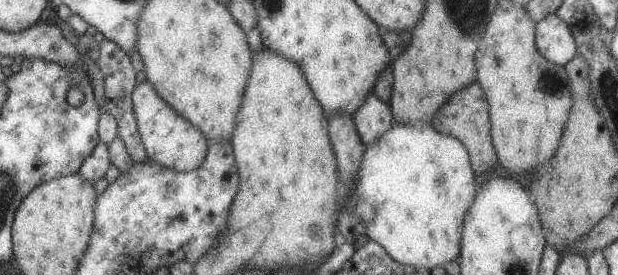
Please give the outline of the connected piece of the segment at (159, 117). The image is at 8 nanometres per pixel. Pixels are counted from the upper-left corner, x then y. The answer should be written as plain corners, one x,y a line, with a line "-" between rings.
148,81
137,83
132,93
132,102
137,127
148,159
176,172
190,172
202,166
210,141
206,140
206,136
194,124
178,114
156,92
151,83

